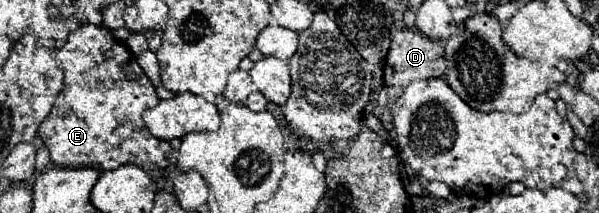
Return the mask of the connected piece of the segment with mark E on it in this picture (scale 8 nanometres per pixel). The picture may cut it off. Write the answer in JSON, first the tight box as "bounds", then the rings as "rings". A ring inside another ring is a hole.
{"bounds":[40,20,176,170],"rings":[[[68,20],[70,38],[56,52],[64,70],[64,92],[58,96],[50,118],[40,126],[40,138],[56,164],[96,166],[114,170],[126,162],[144,170],[166,168],[176,160],[170,142],[148,132],[142,112],[158,104],[156,90],[140,70],[136,58],[124,44],[114,42],[104,26],[92,26]]]}

